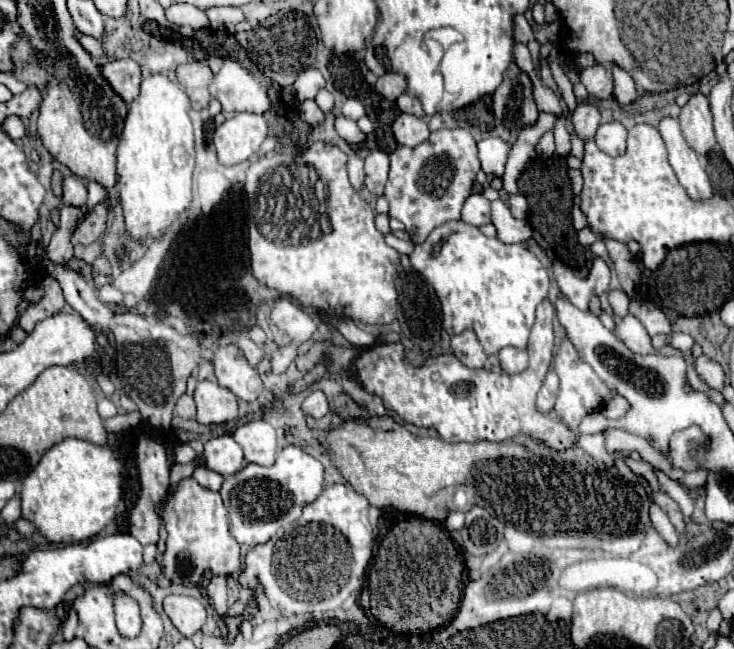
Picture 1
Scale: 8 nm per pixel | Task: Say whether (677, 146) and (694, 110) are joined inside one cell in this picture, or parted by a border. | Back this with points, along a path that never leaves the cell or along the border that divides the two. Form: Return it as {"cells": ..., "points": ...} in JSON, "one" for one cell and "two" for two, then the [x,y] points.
{"cells":"two","points":[[677,118],[679,120],[682,129],[682,134],[684,135],[686,142],[689,142],[689,145],[699,154],[699,157],[704,159]]}

